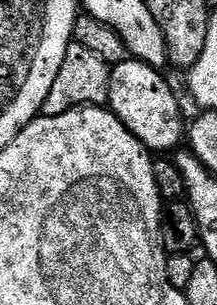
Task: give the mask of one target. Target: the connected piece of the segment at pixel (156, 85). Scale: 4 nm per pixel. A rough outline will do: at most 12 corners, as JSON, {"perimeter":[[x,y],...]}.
{"perimeter":[[110,68],[109,110],[151,153],[181,148],[182,107],[159,68]]}

